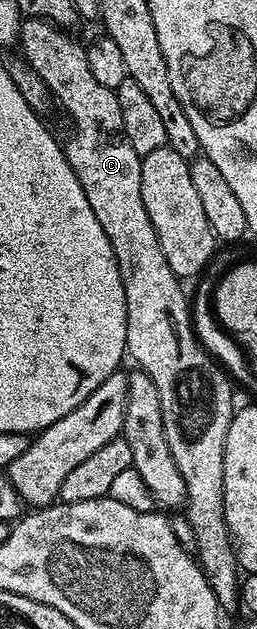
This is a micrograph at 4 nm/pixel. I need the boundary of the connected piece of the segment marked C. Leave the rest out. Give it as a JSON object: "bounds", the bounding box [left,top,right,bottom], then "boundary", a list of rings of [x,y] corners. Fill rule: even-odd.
{"bounds":[19,18,241,609],"boundary":[[[28,18],[20,25],[19,51],[25,60],[42,74],[42,82],[46,82],[48,91],[68,111],[72,119],[72,133],[68,136],[68,144],[63,145],[66,158],[78,178],[82,182],[82,190],[86,190],[86,202],[90,202],[90,210],[98,214],[98,222],[102,230],[106,230],[106,238],[110,238],[110,246],[114,250],[114,258],[118,262],[120,277],[124,279],[126,294],[126,352],[136,359],[135,367],[154,378],[154,386],[158,386],[158,399],[162,402],[162,426],[166,430],[166,442],[170,442],[170,454],[174,454],[174,466],[186,482],[186,503],[182,512],[188,515],[188,524],[196,535],[194,555],[204,571],[206,582],[210,582],[210,590],[214,590],[214,598],[221,609],[236,608],[240,603],[241,569],[236,562],[236,551],[230,538],[230,530],[226,526],[226,510],[224,509],[224,447],[226,434],[230,430],[234,403],[232,404],[233,381],[227,372],[209,355],[207,349],[200,344],[193,328],[193,313],[190,311],[190,300],[183,296],[179,285],[180,277],[170,270],[166,263],[166,254],[162,254],[162,246],[158,246],[158,234],[154,234],[154,226],[150,222],[150,214],[146,214],[146,206],[142,203],[142,166],[141,156],[130,146],[122,126],[122,109],[118,106],[115,91],[101,86],[94,79],[90,66],[84,68],[86,54],[85,45],[79,44],[72,36],[67,36],[65,29],[50,20]]]}

